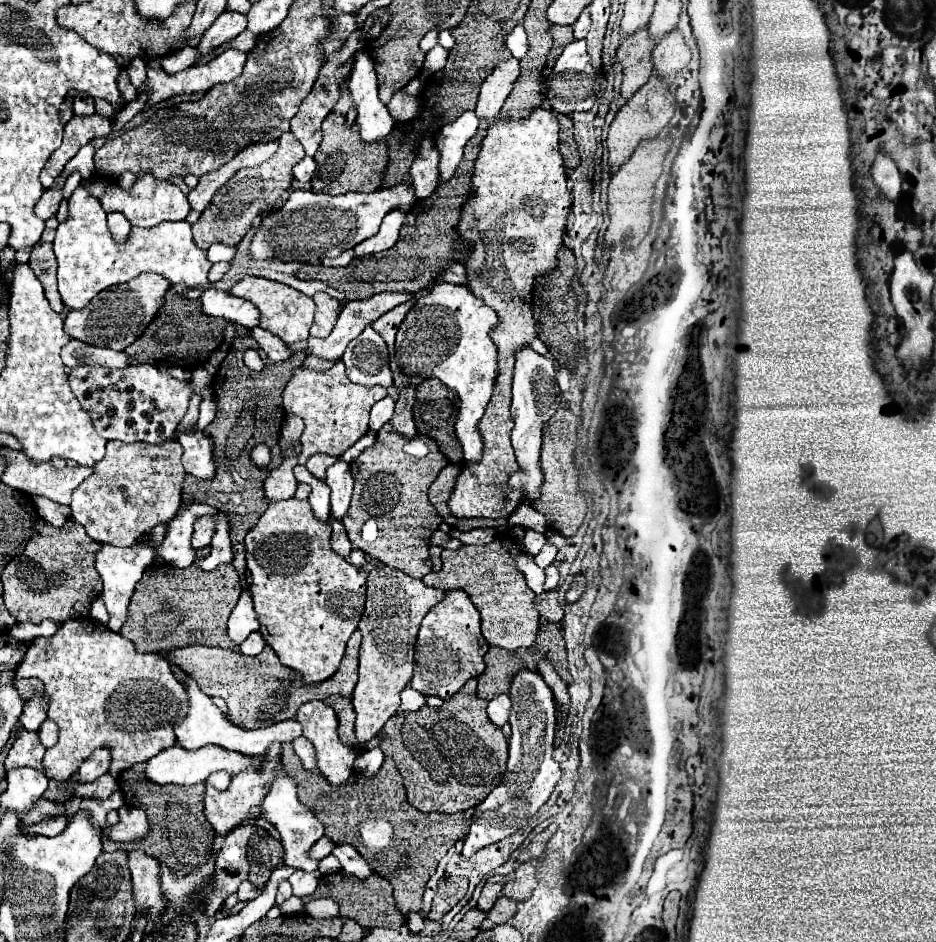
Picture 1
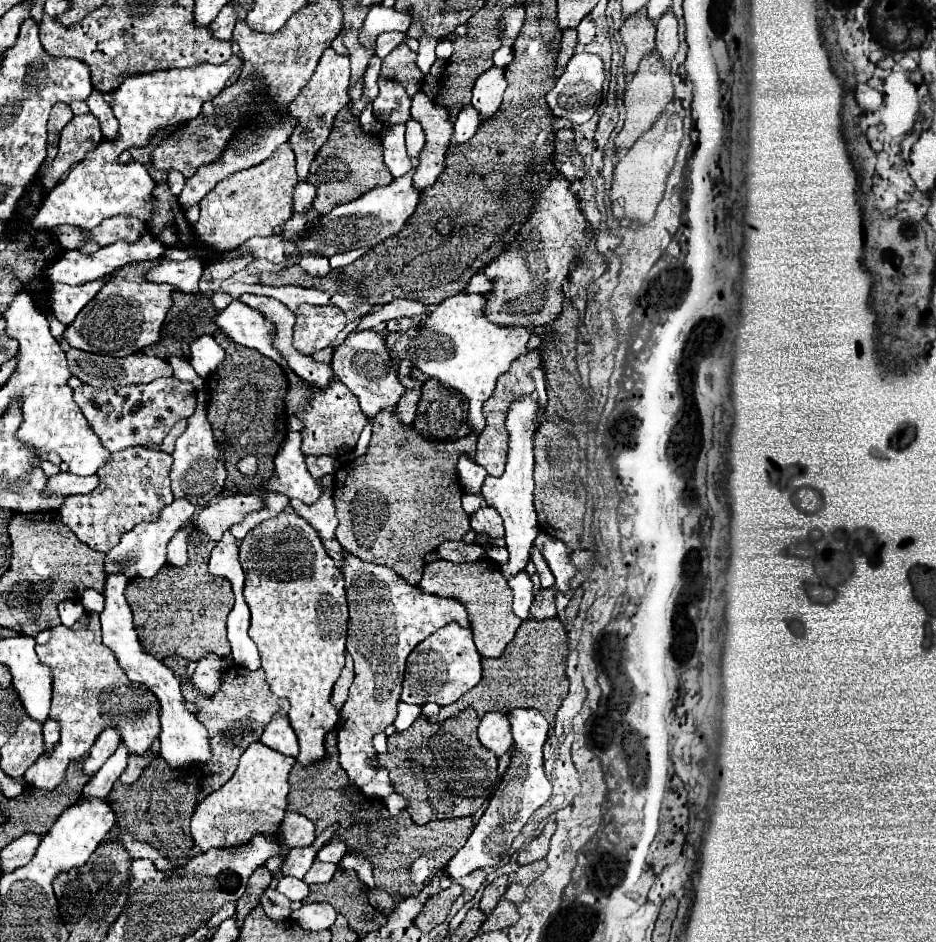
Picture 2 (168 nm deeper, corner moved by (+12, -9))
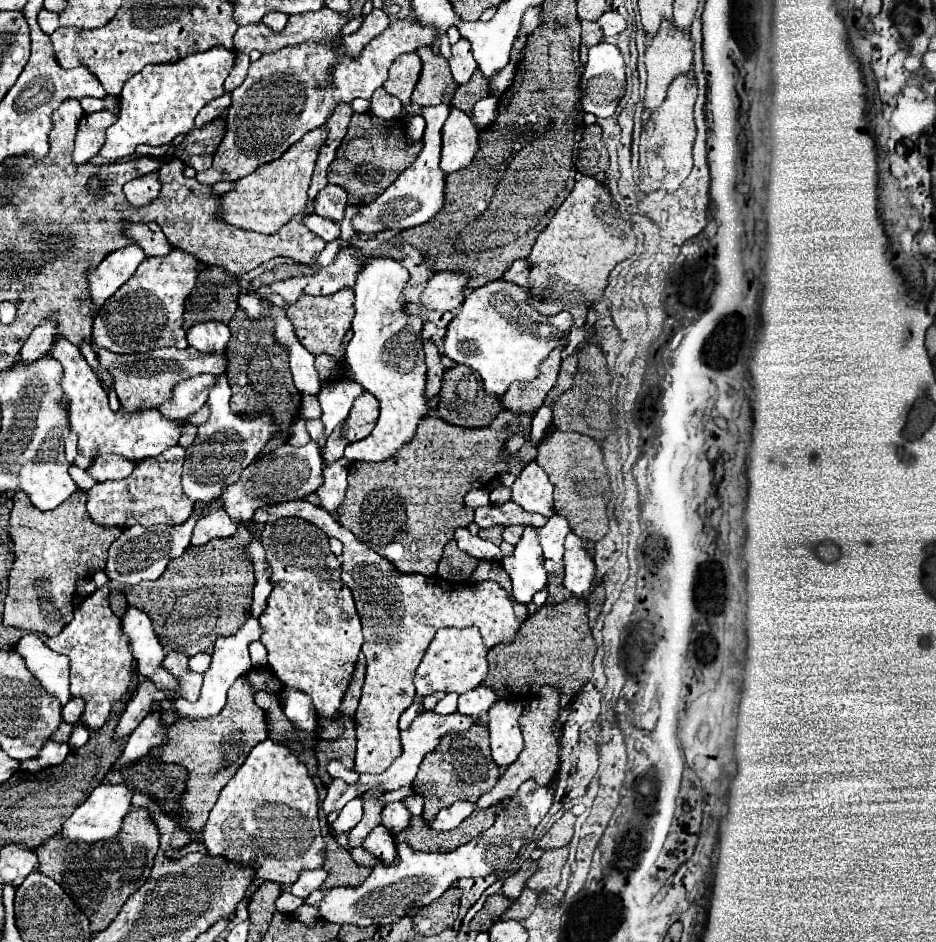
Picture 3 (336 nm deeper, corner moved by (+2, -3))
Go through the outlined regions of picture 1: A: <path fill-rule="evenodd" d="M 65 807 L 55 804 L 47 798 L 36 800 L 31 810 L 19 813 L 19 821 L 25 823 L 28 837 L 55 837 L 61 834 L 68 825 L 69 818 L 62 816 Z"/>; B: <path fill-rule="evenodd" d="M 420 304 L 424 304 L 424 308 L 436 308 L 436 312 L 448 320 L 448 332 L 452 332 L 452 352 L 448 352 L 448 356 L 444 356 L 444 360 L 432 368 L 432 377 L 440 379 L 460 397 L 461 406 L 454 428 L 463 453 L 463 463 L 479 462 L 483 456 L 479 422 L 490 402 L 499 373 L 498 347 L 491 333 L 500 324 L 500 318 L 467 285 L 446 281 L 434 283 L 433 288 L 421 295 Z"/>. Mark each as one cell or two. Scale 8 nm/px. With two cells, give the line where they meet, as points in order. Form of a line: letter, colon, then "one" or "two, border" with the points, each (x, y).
A: two, border (61, 815), (47, 816), (40, 821), (26, 826)
B: one

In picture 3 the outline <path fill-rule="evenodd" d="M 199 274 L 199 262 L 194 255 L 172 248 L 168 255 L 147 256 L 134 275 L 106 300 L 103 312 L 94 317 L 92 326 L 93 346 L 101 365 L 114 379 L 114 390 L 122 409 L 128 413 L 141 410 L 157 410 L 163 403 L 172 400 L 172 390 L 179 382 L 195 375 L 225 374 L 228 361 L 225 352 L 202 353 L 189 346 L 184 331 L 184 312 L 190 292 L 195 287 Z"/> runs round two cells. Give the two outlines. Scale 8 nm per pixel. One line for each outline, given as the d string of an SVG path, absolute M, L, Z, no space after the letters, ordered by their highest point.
M172 248L165 256L147 256L134 275L106 300L103 312L92 319L93 346L125 355L167 346L188 347L183 328L184 312L198 274L198 259L185 251Z
M167 346L141 353L125 355L111 353L106 349L97 348L98 360L114 379L114 390L120 399L122 409L128 413L141 410L157 410L163 403L172 400L172 390L179 382L195 377L195 375L225 374L228 361L225 352L202 353L192 346L184 349Z

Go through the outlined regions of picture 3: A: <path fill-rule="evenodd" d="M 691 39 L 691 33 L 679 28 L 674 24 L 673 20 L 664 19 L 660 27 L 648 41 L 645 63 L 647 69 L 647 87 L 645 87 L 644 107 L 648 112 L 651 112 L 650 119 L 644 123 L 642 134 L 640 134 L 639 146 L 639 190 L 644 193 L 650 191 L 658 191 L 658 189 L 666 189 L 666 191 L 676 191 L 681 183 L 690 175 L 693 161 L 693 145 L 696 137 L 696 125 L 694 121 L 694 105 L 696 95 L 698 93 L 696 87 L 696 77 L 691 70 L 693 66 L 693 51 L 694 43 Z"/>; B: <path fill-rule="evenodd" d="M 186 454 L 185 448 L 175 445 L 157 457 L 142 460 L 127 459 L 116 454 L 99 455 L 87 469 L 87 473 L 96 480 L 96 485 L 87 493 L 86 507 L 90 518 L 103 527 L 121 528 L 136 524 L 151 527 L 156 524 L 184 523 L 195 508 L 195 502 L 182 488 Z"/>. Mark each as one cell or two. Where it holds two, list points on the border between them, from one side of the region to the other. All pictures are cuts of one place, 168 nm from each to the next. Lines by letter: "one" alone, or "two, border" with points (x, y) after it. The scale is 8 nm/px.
A: two, border (691, 71), (678, 74), (669, 83), (665, 97), (651, 112)
B: two, border (139, 460), (133, 471), (124, 478), (96, 482)

